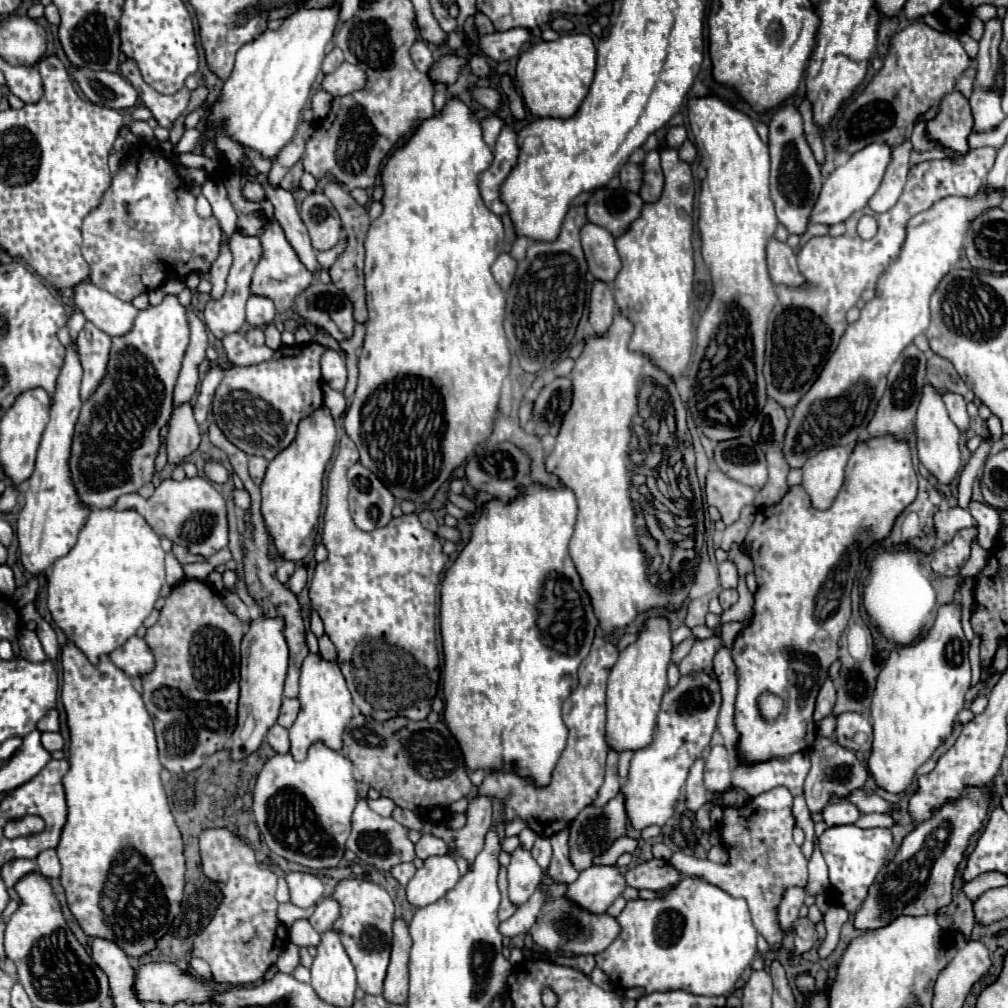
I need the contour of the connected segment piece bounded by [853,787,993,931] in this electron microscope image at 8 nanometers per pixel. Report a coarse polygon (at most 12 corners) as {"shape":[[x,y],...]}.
{"shape":[[967,787],[907,833],[853,921],[937,915],[993,793]]}

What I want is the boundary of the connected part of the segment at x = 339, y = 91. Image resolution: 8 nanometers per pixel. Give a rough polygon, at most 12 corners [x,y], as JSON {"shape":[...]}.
{"shape":[[345,61],[325,75],[333,97],[363,89],[365,71]]}

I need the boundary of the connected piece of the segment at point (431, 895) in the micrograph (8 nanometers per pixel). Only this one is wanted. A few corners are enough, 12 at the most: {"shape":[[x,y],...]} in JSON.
{"shape":[[429,857],[407,885],[407,901],[425,907],[459,881],[453,857]]}

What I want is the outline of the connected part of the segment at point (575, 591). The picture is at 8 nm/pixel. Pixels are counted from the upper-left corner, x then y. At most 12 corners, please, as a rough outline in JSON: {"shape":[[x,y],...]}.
{"shape":[[565,487],[493,499],[445,573],[465,767],[547,787],[597,619]]}

